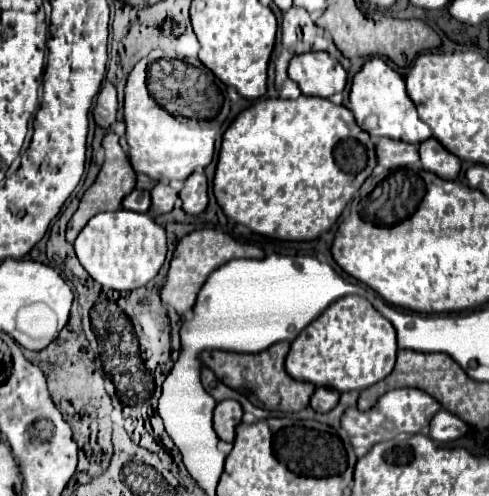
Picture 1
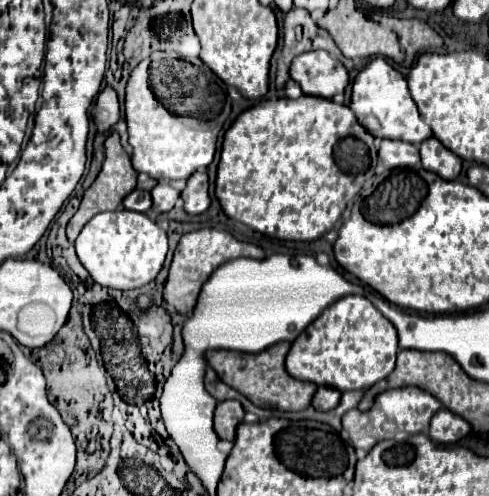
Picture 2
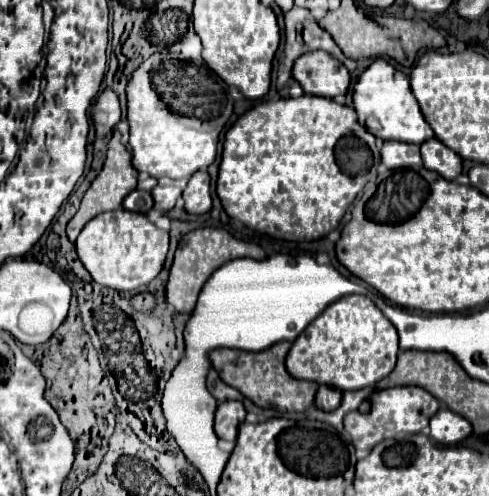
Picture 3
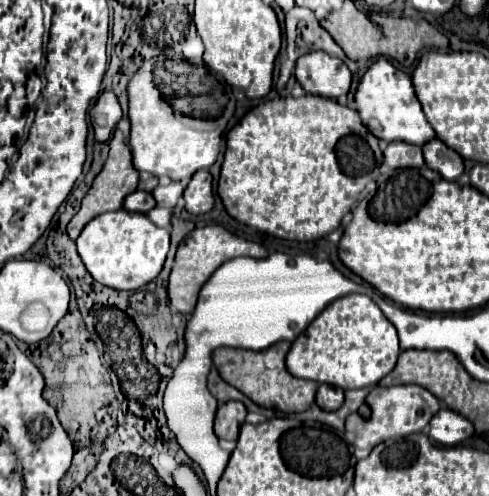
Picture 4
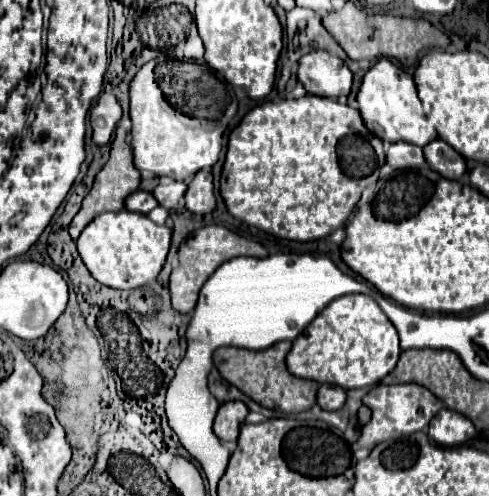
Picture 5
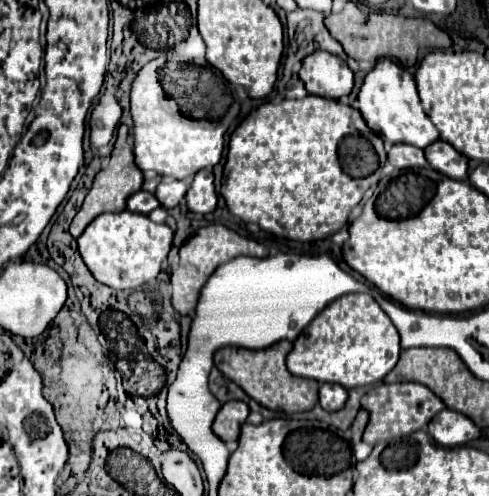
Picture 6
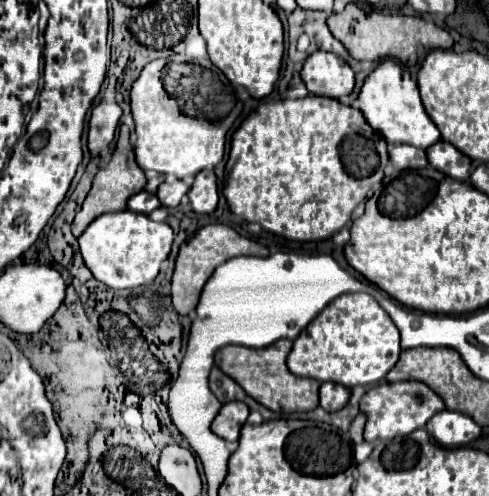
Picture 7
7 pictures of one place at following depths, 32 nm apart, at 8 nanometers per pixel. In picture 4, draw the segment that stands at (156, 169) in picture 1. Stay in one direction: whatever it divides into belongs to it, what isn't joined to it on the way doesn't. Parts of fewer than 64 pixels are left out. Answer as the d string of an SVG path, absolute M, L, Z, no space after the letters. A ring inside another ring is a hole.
M148 60L128 82L128 118L130 118L130 148L134 166L142 172L150 172L156 178L168 176L172 180L188 180L200 168L210 168L220 152L220 136L228 124L228 116L216 124L216 120L196 120L184 114L176 114L168 102L162 100L152 80L154 62Z

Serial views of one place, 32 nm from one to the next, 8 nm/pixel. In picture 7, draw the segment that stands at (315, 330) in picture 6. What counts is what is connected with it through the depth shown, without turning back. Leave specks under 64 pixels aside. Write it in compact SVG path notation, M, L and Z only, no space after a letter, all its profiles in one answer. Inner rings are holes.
M356 292L332 300L304 328L288 354L288 368L296 376L354 388L382 380L398 362L398 354L400 334L390 316L370 294Z

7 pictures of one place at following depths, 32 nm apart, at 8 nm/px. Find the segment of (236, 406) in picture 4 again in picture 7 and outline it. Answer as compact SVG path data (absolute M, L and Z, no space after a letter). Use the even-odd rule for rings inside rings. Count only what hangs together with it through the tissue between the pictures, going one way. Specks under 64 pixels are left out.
M228 402L222 406L212 422L212 432L224 440L238 440L240 430L248 418L248 406L244 402Z

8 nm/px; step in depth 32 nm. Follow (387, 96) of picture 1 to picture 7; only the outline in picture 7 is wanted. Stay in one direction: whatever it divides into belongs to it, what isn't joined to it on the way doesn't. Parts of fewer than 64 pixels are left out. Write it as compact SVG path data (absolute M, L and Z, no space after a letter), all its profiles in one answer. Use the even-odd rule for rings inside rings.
M382 60L376 70L366 76L364 86L358 94L358 108L372 130L376 130L388 144L412 144L426 150L440 140L436 124L422 108L418 84L414 82L412 74L394 60Z

